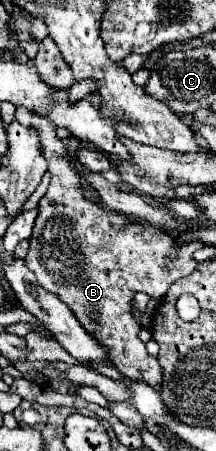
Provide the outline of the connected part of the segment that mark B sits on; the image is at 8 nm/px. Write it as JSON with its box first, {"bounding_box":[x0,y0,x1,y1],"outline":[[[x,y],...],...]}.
{"bounding_box":[17,109,197,393],"outline":[[[17,109],[17,121],[25,125],[33,125],[39,131],[39,147],[43,157],[49,163],[49,175],[51,183],[45,193],[45,197],[39,201],[39,215],[33,225],[33,233],[29,237],[29,253],[25,257],[27,267],[37,275],[37,281],[41,287],[47,291],[55,293],[69,305],[69,309],[75,313],[79,319],[81,327],[99,343],[107,349],[109,359],[115,363],[115,367],[127,375],[129,379],[143,381],[151,385],[157,393],[161,391],[161,381],[163,381],[163,369],[157,361],[157,357],[151,357],[145,349],[145,343],[139,339],[141,325],[133,319],[131,315],[131,297],[137,291],[143,291],[147,295],[155,295],[157,299],[163,299],[169,285],[175,283],[181,277],[187,277],[191,271],[195,271],[197,261],[193,261],[193,251],[195,245],[181,245],[175,247],[175,235],[167,233],[161,227],[155,227],[151,223],[137,223],[129,221],[123,213],[115,213],[107,207],[97,207],[91,205],[89,201],[83,201],[83,195],[79,193],[81,189],[81,175],[69,161],[69,153],[65,145],[57,139],[55,135],[55,123],[49,121],[47,117],[31,115],[27,109]]]}

